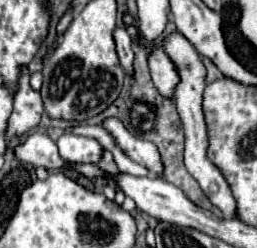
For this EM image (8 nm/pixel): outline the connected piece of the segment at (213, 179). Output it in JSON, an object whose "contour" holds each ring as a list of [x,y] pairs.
{"contour":[[[171,32],[161,40],[161,44],[179,74],[179,84],[175,86],[175,104],[177,104],[177,112],[179,112],[183,128],[185,128],[185,166],[187,166],[189,174],[199,182],[199,186],[207,194],[207,198],[223,212],[223,216],[233,218],[235,216],[235,198],[229,190],[229,184],[225,182],[223,174],[207,160],[207,130],[205,130],[205,118],[203,118],[203,110],[201,110],[201,96],[203,96],[203,88],[205,88],[205,66],[199,58],[197,50],[191,46],[191,42],[183,34]]]}

